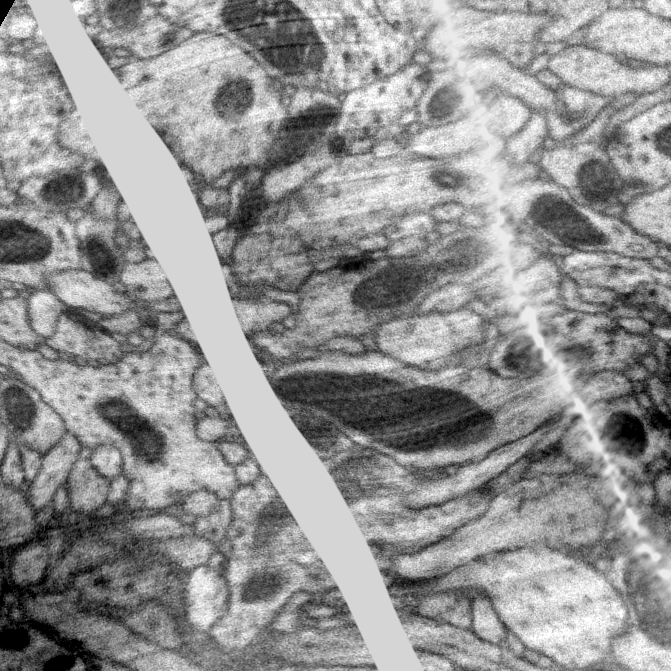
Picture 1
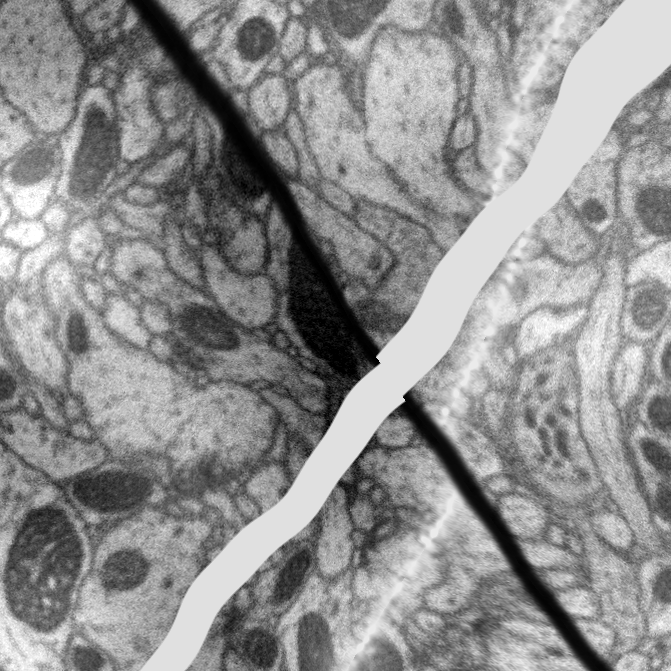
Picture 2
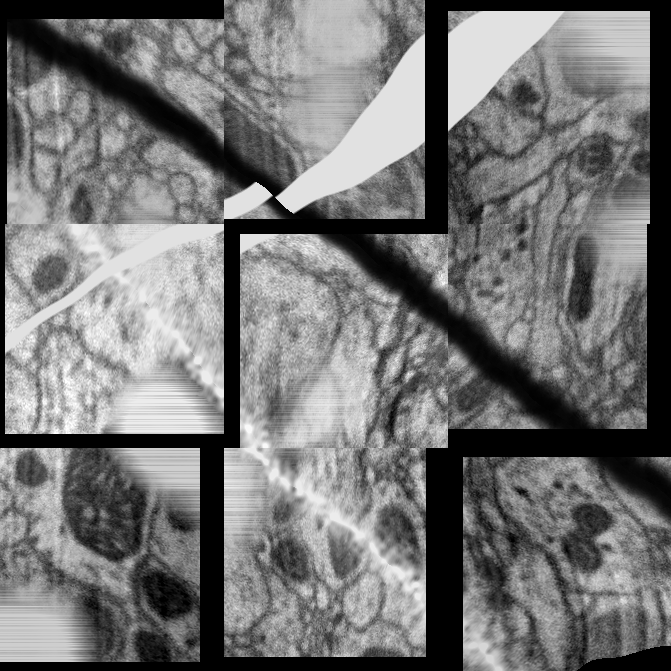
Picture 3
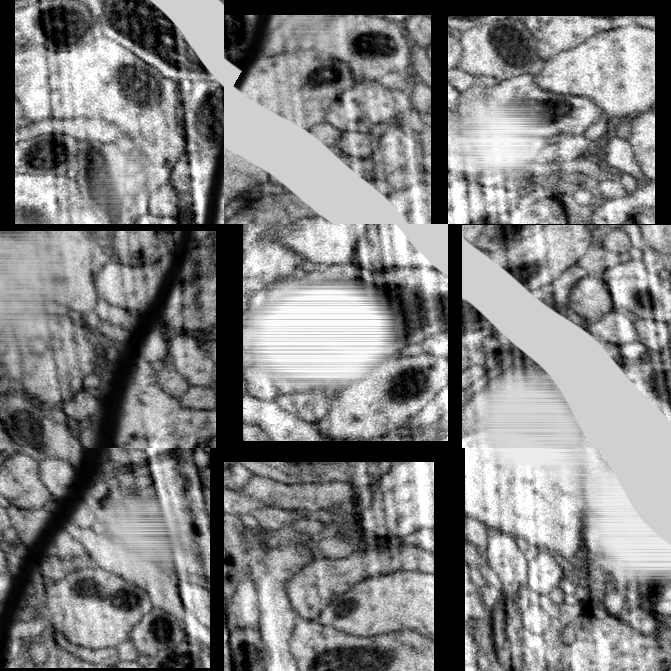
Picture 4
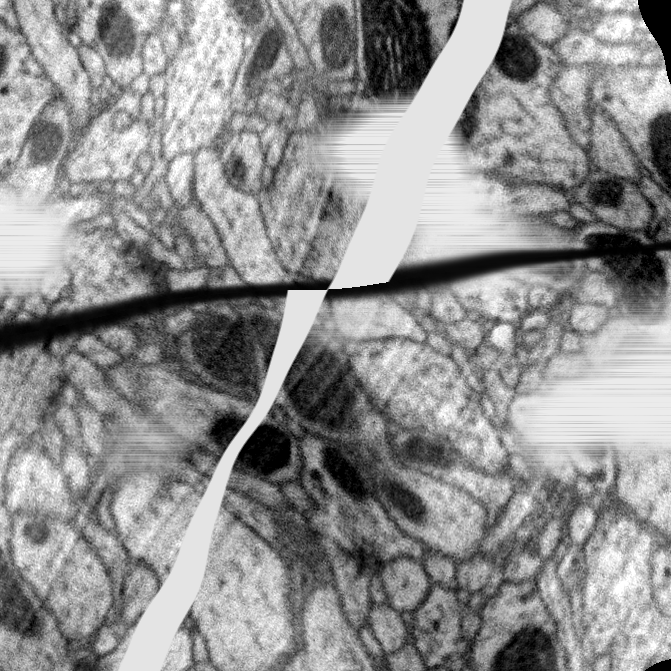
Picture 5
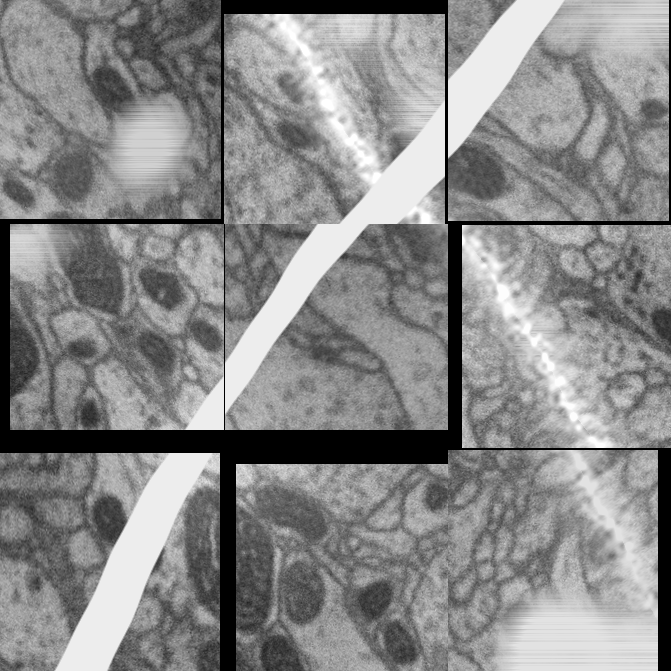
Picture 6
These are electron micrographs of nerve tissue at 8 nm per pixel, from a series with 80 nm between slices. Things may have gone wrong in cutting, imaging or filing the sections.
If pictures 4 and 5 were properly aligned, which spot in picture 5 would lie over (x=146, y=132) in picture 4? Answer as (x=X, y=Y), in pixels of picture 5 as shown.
(x=308, y=80)

